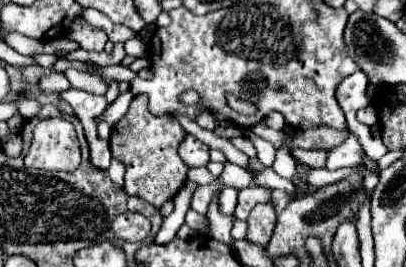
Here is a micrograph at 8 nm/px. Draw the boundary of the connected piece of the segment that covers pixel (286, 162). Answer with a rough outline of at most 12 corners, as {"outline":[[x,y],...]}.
{"outline":[[286,147],[277,150],[272,168],[298,187],[297,164]]}

